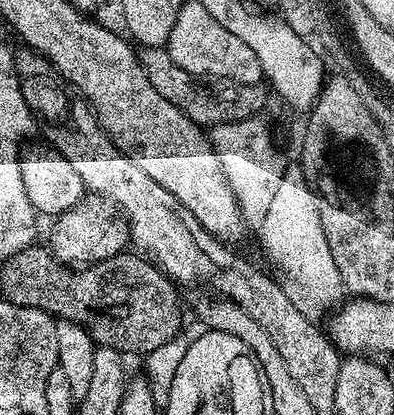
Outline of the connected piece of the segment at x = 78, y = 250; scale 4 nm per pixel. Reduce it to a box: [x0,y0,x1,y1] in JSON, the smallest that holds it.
[48,196,130,268]

